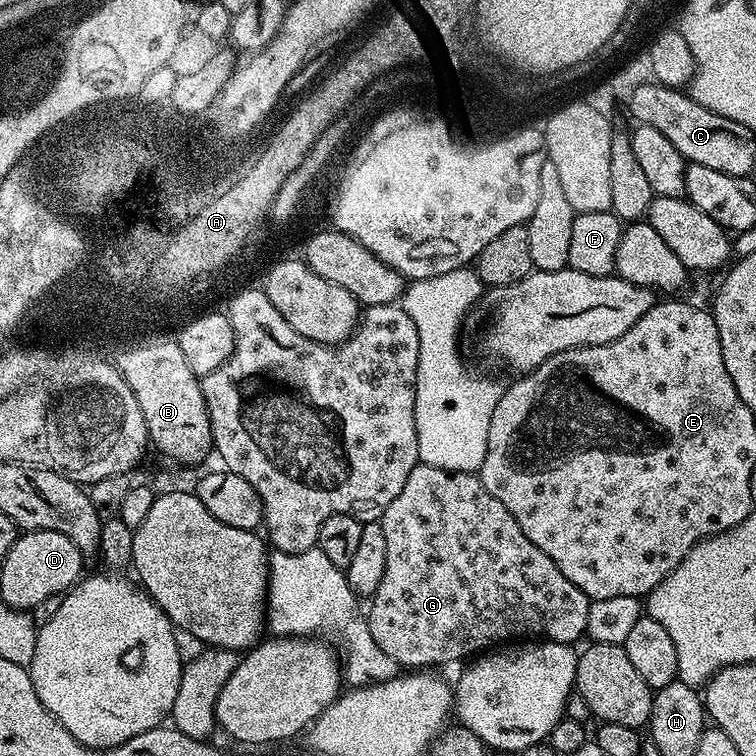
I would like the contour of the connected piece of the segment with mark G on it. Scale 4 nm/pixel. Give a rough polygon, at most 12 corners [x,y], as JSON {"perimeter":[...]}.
{"perimeter":[[418,463],[370,638],[404,670],[575,645],[589,598],[479,475]]}

